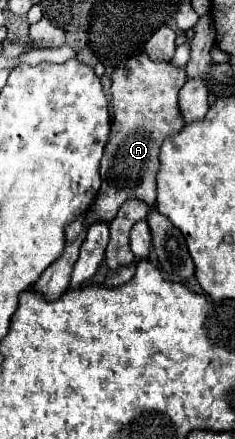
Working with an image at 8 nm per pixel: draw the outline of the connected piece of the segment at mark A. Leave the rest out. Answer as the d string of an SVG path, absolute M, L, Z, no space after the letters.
M139 53L131 57L129 61L121 63L113 71L113 131L105 147L105 155L101 159L101 189L97 193L97 199L89 213L79 217L67 227L67 247L65 253L49 265L39 281L31 287L31 291L41 293L45 299L59 299L71 279L73 265L79 257L79 247L85 241L87 227L95 223L97 219L111 221L117 213L117 209L129 199L137 197L143 199L149 207L157 201L157 173L159 173L159 153L161 145L167 137L179 133L179 127L183 125L179 105L177 105L177 93L185 85L185 69L175 69L171 63L157 63L151 61L145 53Z

